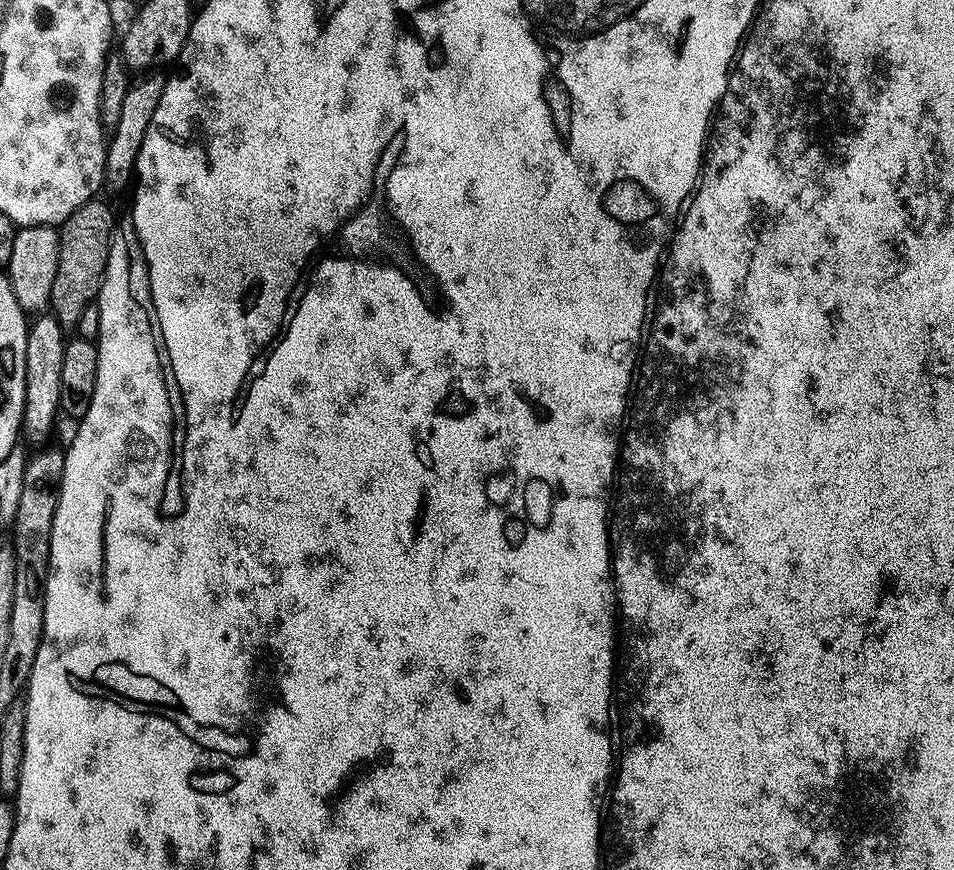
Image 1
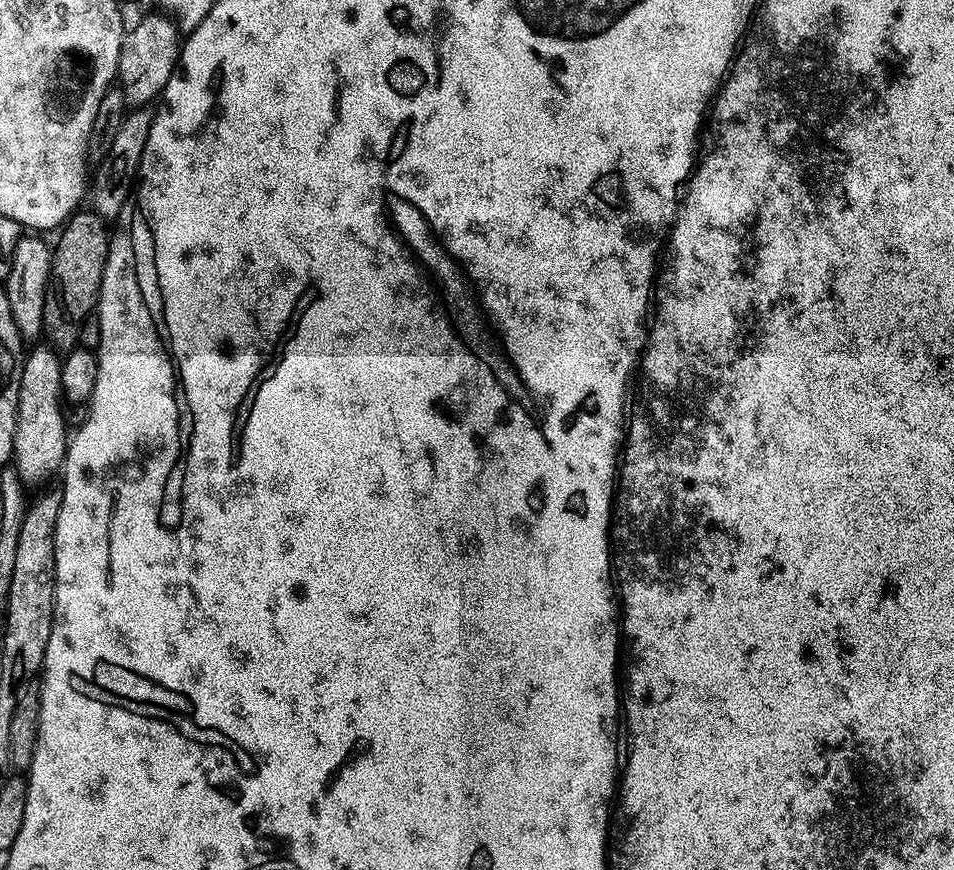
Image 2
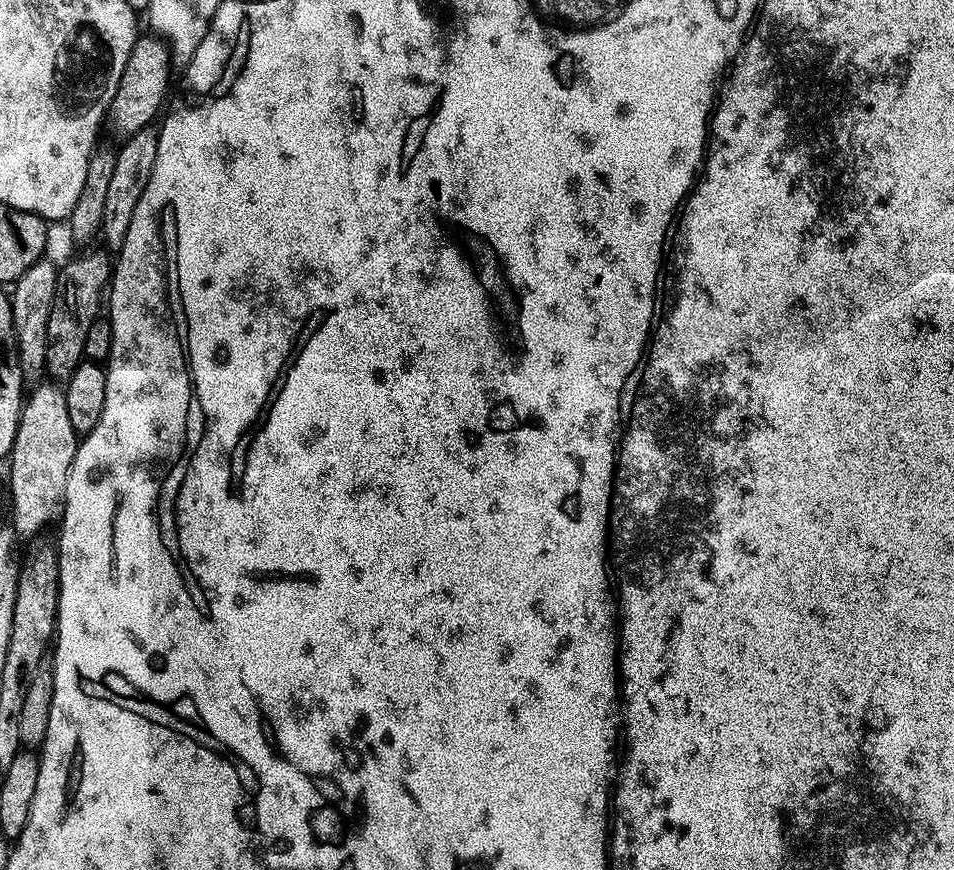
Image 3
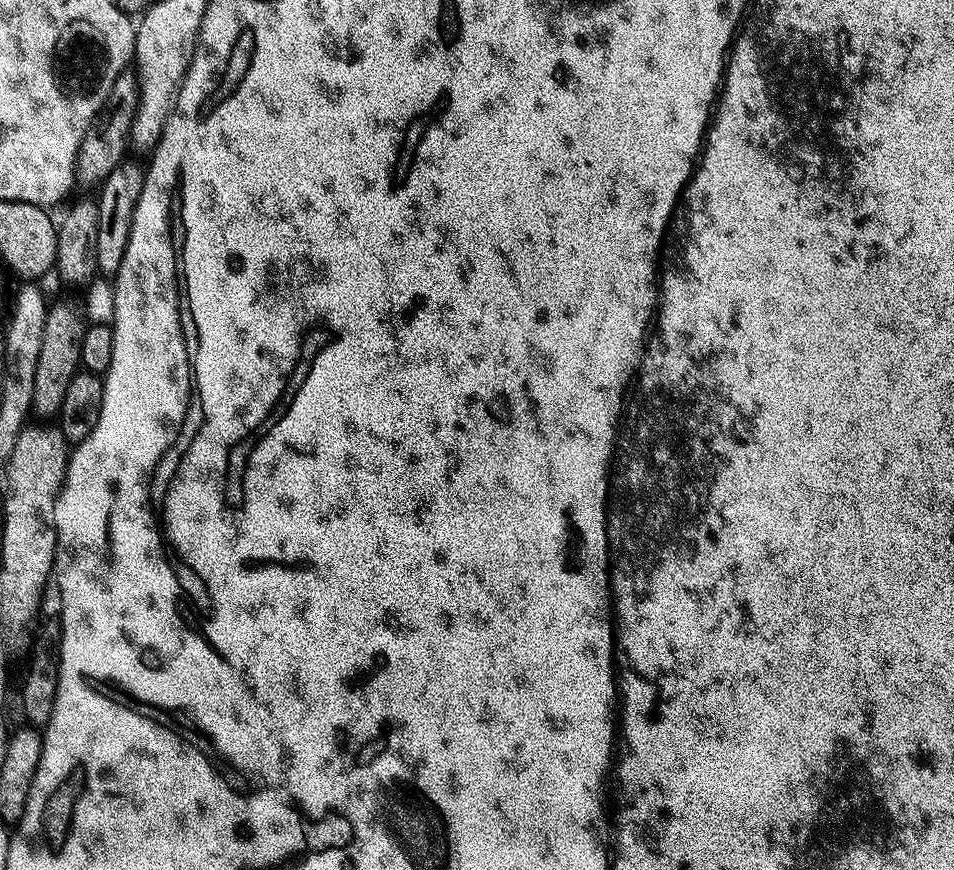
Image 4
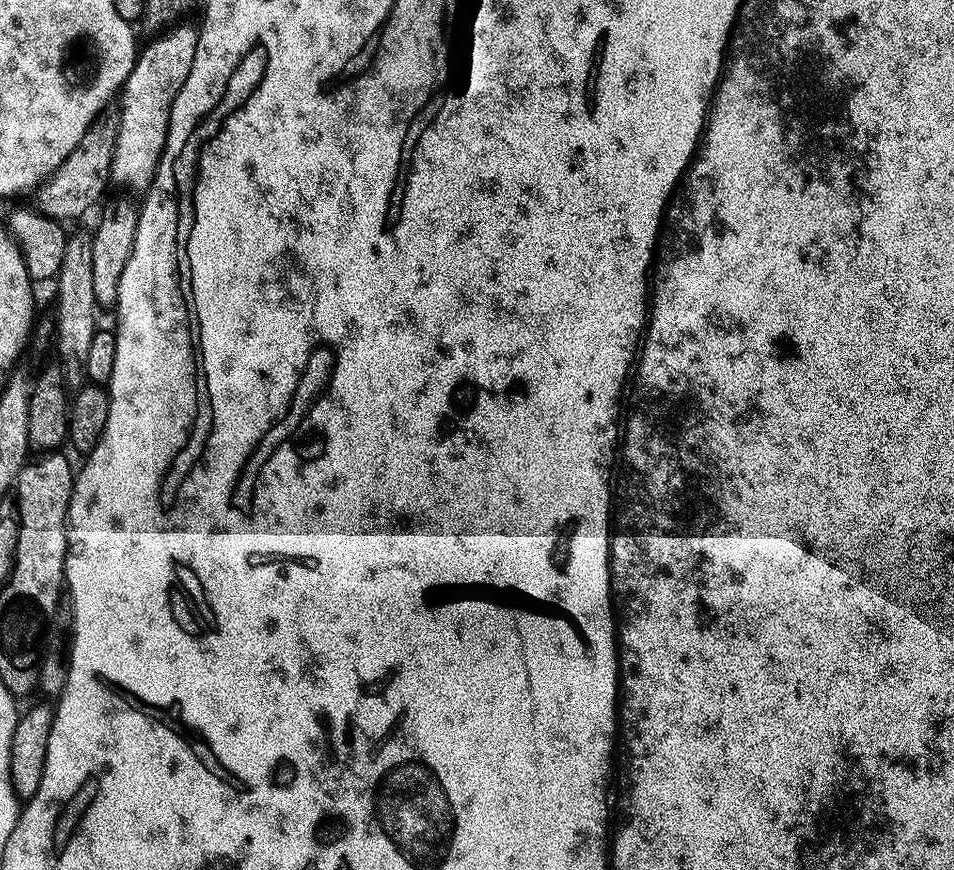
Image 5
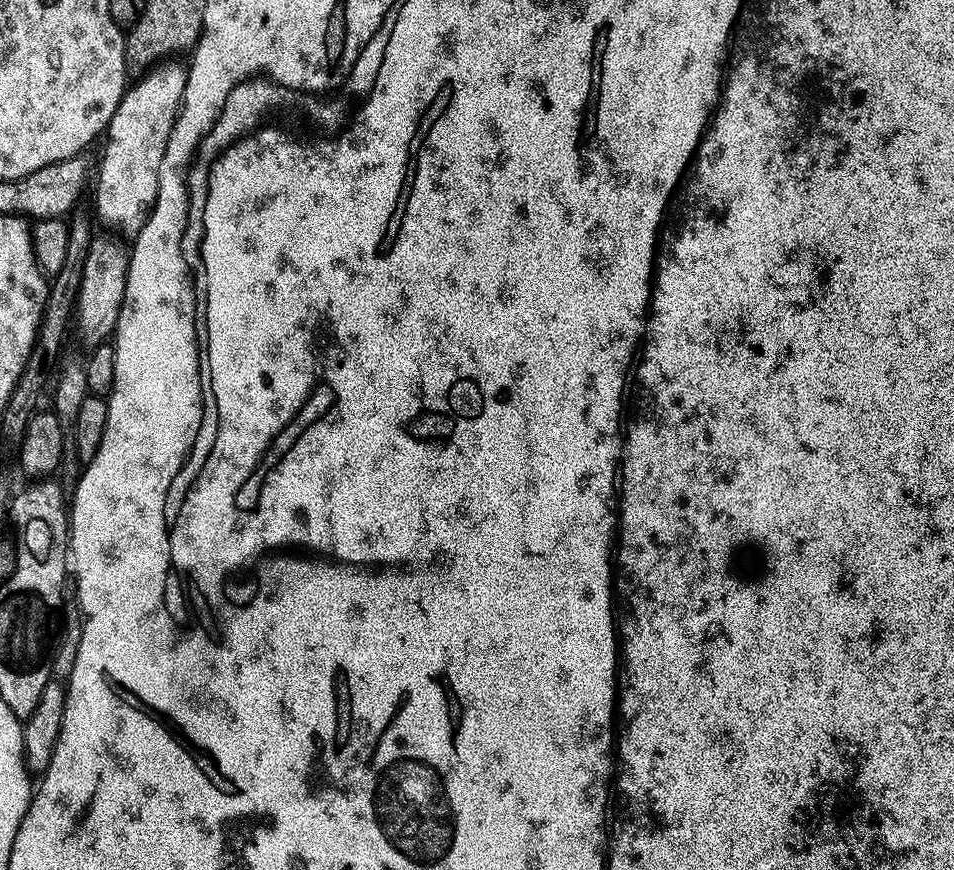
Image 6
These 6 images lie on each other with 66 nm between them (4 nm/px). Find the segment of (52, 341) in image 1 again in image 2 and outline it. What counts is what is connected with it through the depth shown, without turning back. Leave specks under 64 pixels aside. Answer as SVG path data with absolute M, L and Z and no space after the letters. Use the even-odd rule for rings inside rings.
M47 342L29 347L24 357L18 386L18 410L11 459L24 486L43 485L52 472L59 471L68 450L70 428L64 418L65 405L62 403L64 395L62 394L61 359L61 353Z

